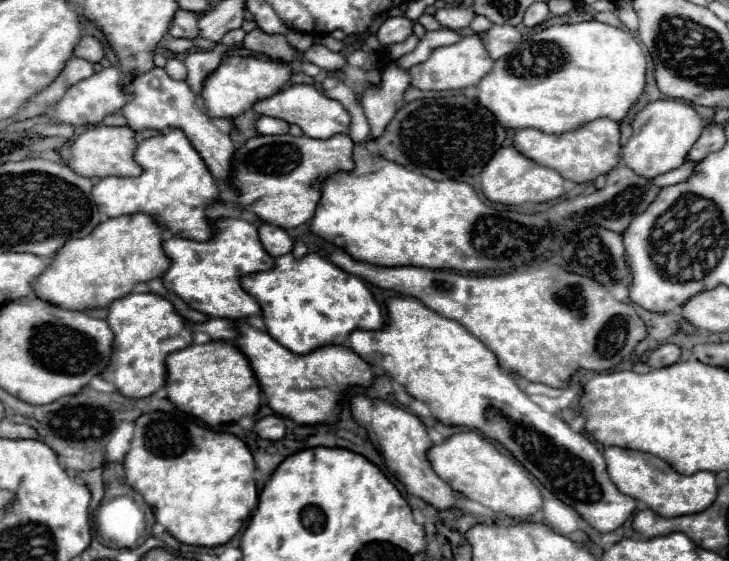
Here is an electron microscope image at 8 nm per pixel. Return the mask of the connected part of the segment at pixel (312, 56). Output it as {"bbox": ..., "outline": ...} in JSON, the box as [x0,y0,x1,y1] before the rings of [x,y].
{"bbox":[305,45,347,71],"outline":[[[313,45],[305,51],[305,59],[315,63],[317,67],[321,67],[323,71],[339,71],[347,65],[347,57],[343,53],[335,53],[331,49],[327,49],[325,45]]]}

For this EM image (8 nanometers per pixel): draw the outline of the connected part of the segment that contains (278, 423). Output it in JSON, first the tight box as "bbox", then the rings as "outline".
{"bbox":[253,415,285,439],"outline":[[[279,415],[263,417],[261,421],[255,423],[253,429],[263,439],[281,439],[285,435],[285,423],[283,423],[283,417],[279,417]]]}

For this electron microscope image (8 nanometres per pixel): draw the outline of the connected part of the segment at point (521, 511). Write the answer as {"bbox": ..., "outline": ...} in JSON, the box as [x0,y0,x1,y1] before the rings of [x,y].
{"bbox":[427,431,541,519],"outline":[[[461,431],[433,445],[427,451],[433,471],[451,485],[459,495],[473,499],[495,513],[505,513],[517,519],[529,519],[541,509],[541,493],[529,479],[529,471],[515,459],[503,455],[491,441],[477,431]]]}

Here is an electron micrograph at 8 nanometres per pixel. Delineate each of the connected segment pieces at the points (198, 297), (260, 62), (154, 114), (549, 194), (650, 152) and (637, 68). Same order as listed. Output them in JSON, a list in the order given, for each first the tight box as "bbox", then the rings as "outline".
[{"bbox":[163,217,273,319],"outline":[[[223,217],[215,221],[215,233],[207,241],[191,241],[171,237],[163,243],[165,255],[171,259],[169,269],[163,275],[163,285],[181,297],[191,309],[205,313],[207,317],[221,319],[245,319],[261,315],[257,301],[239,285],[241,275],[267,271],[273,267],[273,257],[265,253],[257,237],[257,227],[243,219]]]},{"bbox":[199,55,291,119],"outline":[[[231,55],[221,61],[217,71],[209,75],[201,87],[199,97],[203,99],[207,113],[215,119],[235,119],[249,111],[257,101],[279,93],[291,77],[291,65],[271,61],[267,57],[239,57]]]},{"bbox":[119,67,235,185],"outline":[[[153,67],[151,71],[137,75],[135,81],[127,87],[127,91],[133,93],[133,99],[119,113],[129,121],[131,129],[135,129],[135,131],[141,131],[141,129],[163,131],[167,127],[181,129],[187,135],[187,139],[191,141],[191,145],[195,147],[195,151],[205,161],[211,175],[215,179],[219,179],[219,183],[227,185],[235,145],[231,143],[231,137],[227,133],[219,131],[215,121],[201,109],[201,105],[197,103],[197,95],[187,87],[187,83],[175,81],[165,73],[165,69]]]},{"bbox":[481,147,565,205],"outline":[[[501,147],[501,151],[497,151],[497,155],[493,155],[493,159],[481,171],[483,195],[493,203],[503,203],[503,205],[553,201],[565,193],[563,183],[565,183],[565,179],[557,171],[537,165],[535,161],[523,157],[513,147]]]},{"bbox":[621,99,705,179],"outline":[[[675,99],[647,103],[645,109],[635,115],[633,125],[643,125],[643,127],[637,129],[631,135],[631,139],[623,145],[621,159],[629,169],[633,169],[637,175],[647,179],[681,167],[687,151],[693,147],[693,143],[699,139],[705,127],[703,119],[689,103],[681,103]]]},{"bbox":[475,21,645,133],"outline":[[[599,21],[555,25],[529,35],[513,53],[497,59],[493,71],[481,79],[475,103],[493,111],[505,129],[531,127],[545,133],[565,133],[599,117],[621,121],[645,89],[645,67],[645,55],[629,31]]]}]

